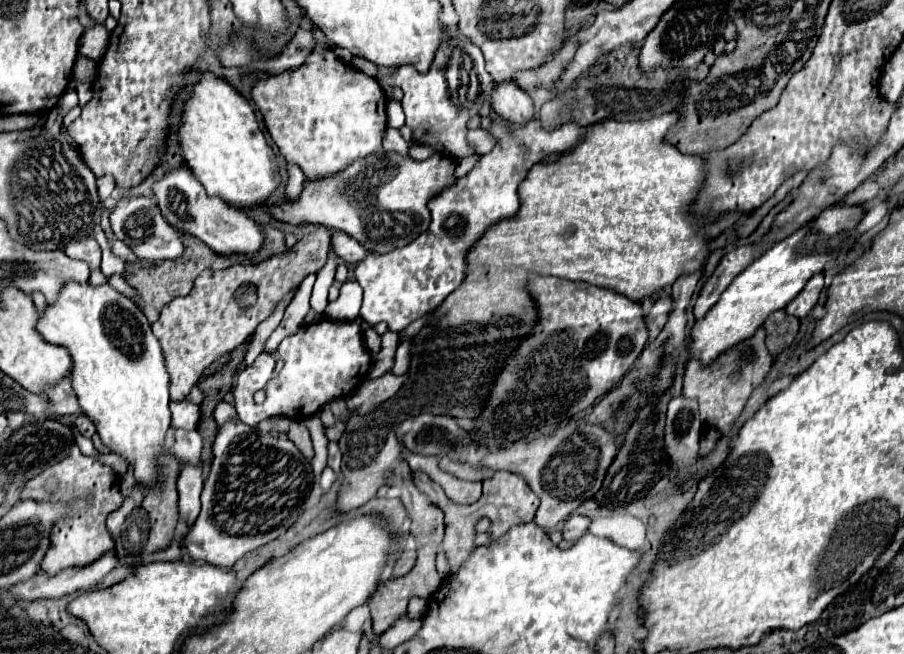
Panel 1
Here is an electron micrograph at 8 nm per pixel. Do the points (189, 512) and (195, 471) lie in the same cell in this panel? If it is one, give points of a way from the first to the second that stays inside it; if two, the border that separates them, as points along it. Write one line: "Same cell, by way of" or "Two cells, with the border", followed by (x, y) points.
Same cell, by way of (192, 501)

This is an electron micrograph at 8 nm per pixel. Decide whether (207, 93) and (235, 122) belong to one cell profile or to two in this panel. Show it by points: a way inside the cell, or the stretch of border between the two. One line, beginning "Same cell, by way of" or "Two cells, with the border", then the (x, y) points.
Same cell, by way of (214, 101), (224, 103)

